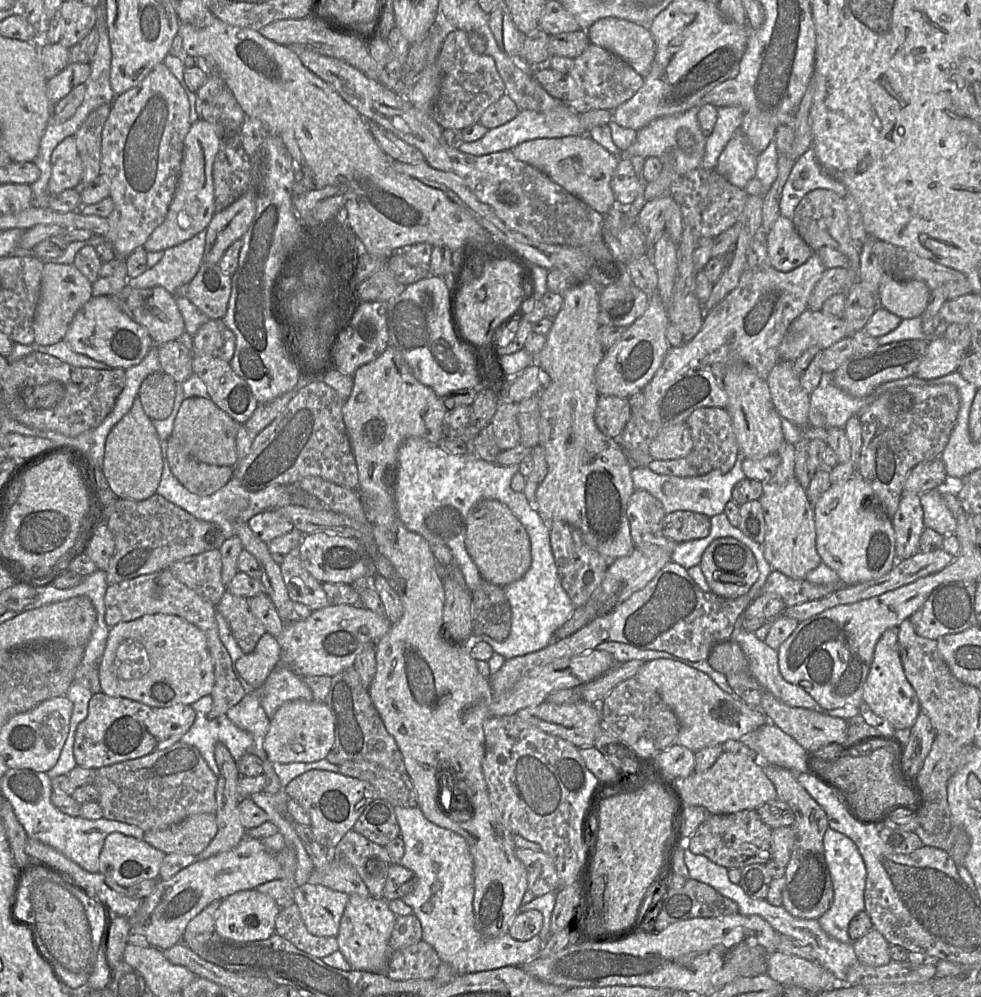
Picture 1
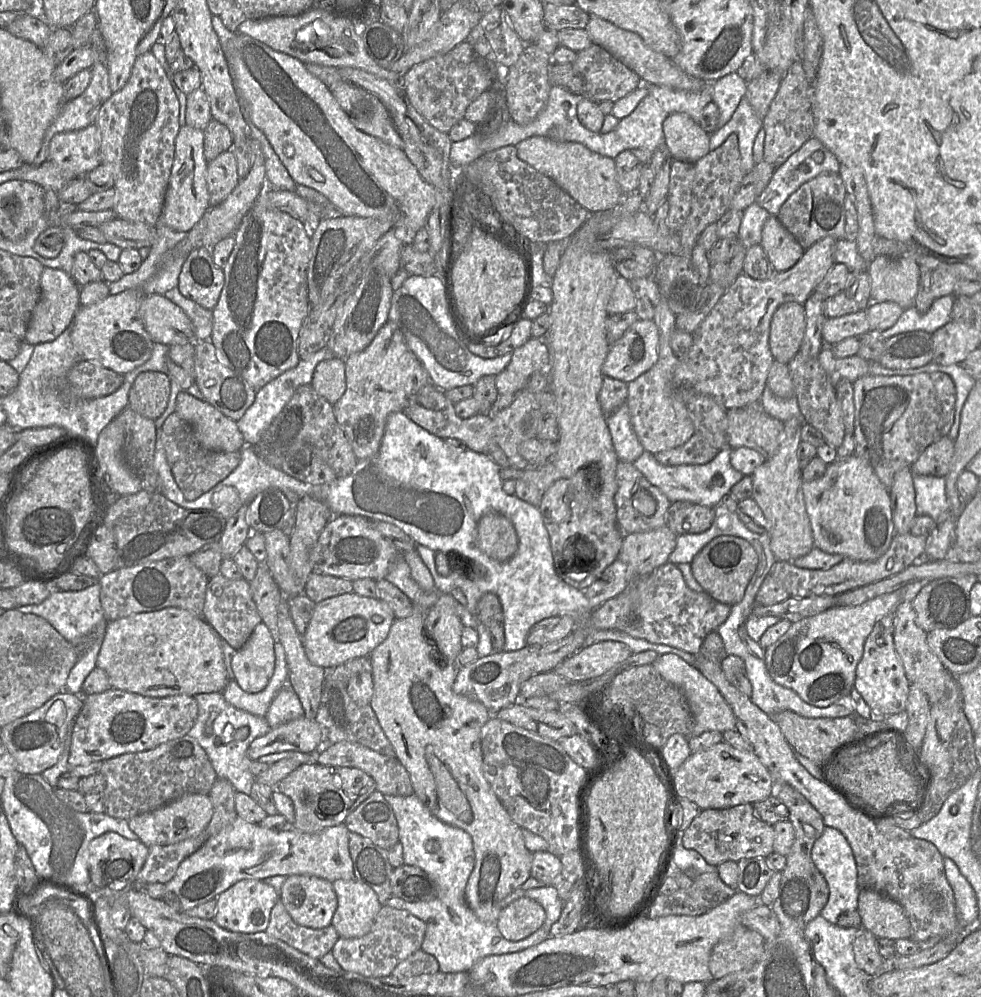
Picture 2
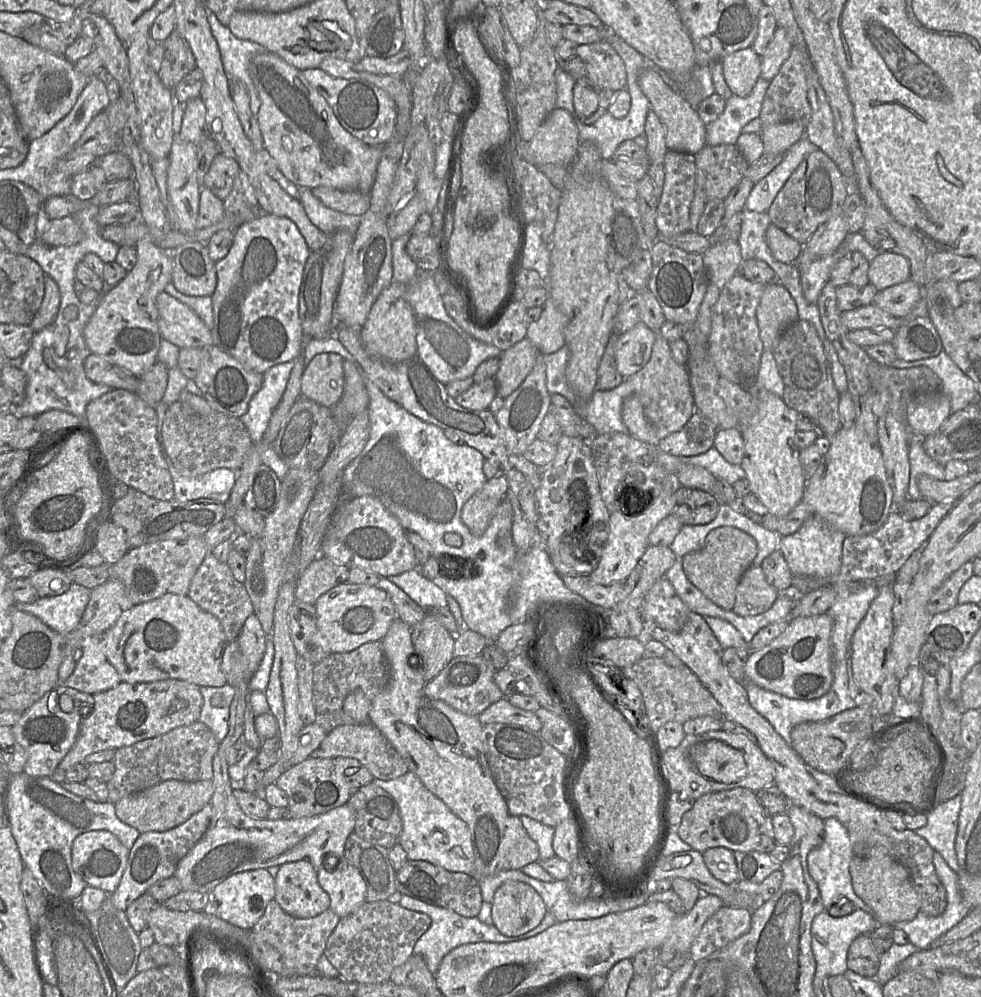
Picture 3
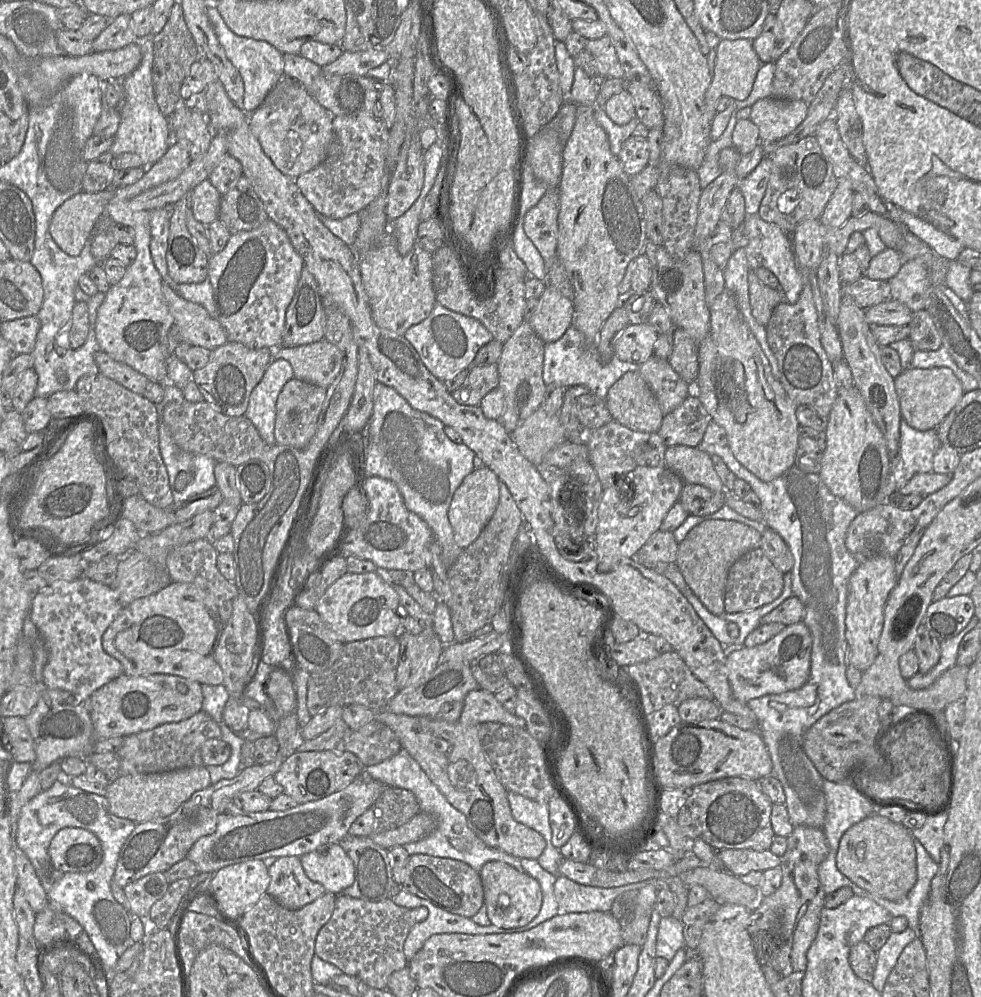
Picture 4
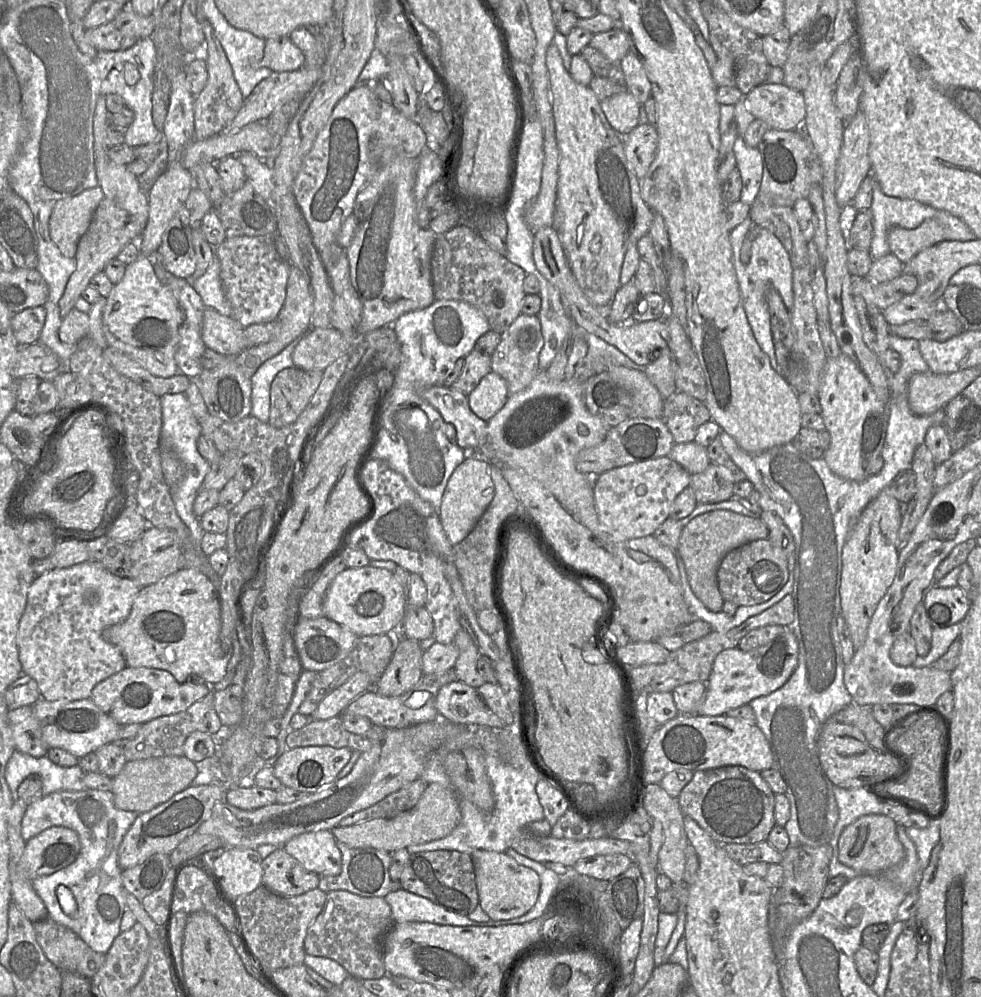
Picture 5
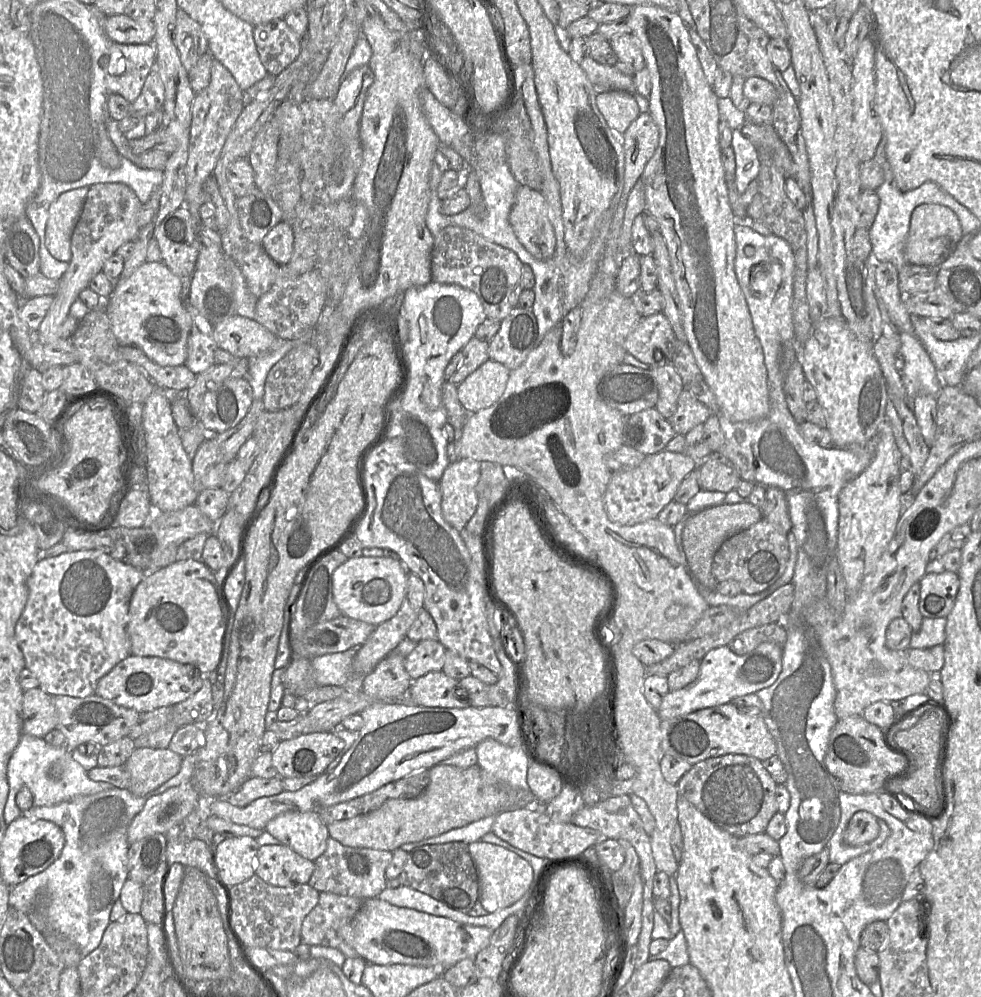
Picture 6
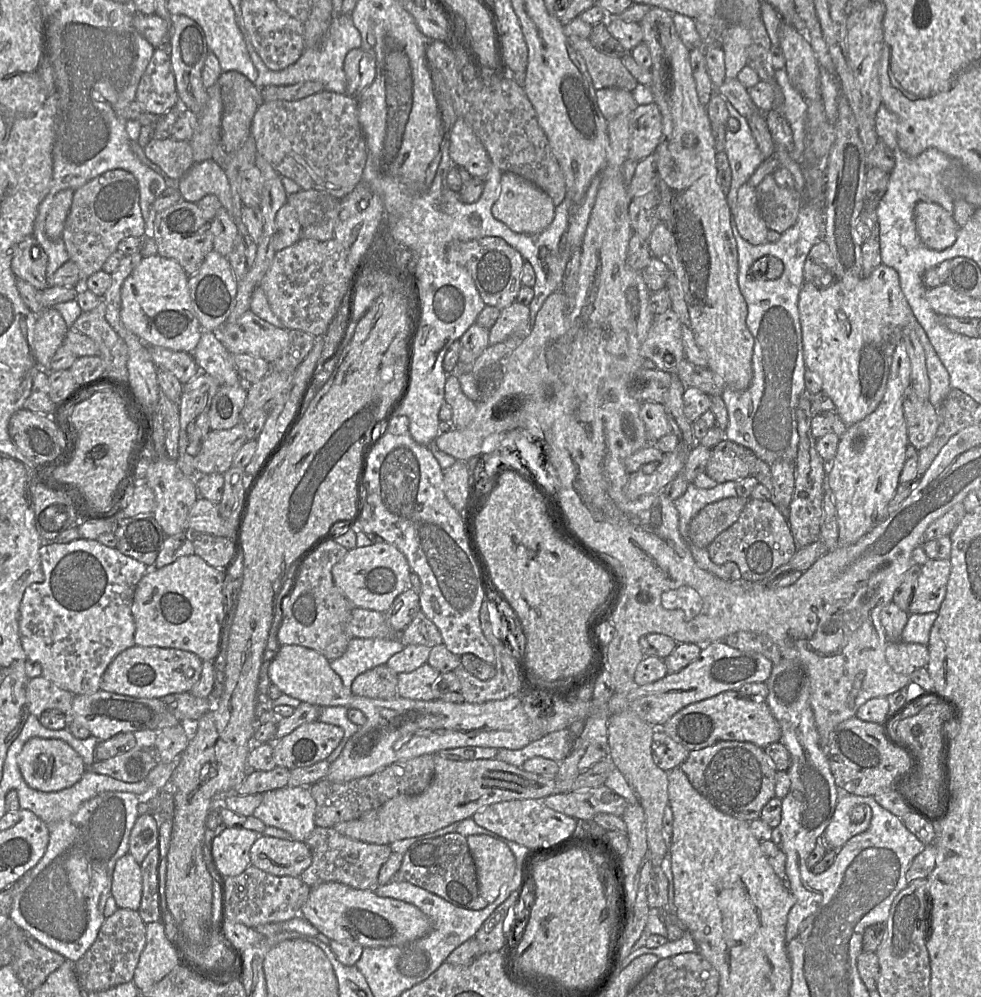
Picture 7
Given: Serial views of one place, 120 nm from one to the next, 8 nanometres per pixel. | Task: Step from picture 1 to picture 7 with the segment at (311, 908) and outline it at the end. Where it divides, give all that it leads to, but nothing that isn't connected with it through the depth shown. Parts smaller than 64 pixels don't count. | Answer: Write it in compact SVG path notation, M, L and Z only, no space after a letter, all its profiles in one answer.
M261 834L250 849L251 864L275 876L300 877L312 862L308 845Z

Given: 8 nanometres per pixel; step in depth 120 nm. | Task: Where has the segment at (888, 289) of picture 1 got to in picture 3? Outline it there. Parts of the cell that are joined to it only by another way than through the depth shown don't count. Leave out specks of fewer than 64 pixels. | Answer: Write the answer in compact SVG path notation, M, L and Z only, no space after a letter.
M879 253L871 262L868 269L869 283L878 292L901 284L910 279L910 264L908 260L896 253Z

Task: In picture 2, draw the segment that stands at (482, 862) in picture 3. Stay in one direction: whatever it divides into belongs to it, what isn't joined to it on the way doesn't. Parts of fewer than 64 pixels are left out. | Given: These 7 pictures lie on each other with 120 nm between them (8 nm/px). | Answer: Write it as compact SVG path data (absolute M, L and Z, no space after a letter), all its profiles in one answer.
M415 605L415 610L410 616L395 619L385 640L381 642L369 655L374 683L374 690L370 700L370 706L373 709L386 737L390 741L396 753L397 759L408 771L416 796L436 817L438 815L438 811L441 811L442 805L444 805L448 812L448 816L439 816L439 820L463 829L471 836L475 853L475 866L467 882L466 901L469 908L481 921L487 924L496 924L498 917L504 908L504 898L506 898L516 889L520 888L522 884L525 883L531 876L530 870L533 853L526 848L521 828L510 818L509 814L498 800L483 773L481 728L493 714L490 713L490 711L481 702L456 694L453 691L452 686L459 672L460 665L458 663L445 663L437 653L434 645L429 640L424 630L424 619L426 612L426 609L419 608Z

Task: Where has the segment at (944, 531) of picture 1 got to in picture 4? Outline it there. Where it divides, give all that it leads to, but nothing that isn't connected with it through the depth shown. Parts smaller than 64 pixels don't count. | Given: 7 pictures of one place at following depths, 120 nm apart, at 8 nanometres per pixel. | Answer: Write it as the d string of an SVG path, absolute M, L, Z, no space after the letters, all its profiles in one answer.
M900 421L900 442L897 456L891 459L891 474L897 473L897 490L906 486L917 473L933 472L933 457L941 443L937 429L919 431Z

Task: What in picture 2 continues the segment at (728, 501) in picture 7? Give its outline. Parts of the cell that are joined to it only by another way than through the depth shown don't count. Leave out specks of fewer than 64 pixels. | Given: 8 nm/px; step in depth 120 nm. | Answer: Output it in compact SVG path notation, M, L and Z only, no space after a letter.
M721 535L712 539L690 563L693 576L704 592L718 602L733 606L738 604L758 565L758 554L745 539Z

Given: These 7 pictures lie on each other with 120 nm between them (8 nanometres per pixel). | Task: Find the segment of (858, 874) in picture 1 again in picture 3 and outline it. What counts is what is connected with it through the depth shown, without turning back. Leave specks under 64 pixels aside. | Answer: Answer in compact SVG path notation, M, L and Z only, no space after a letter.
M834 817L825 819L824 825L824 840L821 845L809 852L808 869L819 887L825 910L828 911L840 901L851 901L857 908L873 915L873 910L855 893L852 887L850 863L854 851L847 828Z

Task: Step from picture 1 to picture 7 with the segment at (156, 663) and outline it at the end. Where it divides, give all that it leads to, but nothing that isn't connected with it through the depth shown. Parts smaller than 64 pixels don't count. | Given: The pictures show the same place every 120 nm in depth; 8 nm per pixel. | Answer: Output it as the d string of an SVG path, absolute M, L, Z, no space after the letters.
M192 554L182 556L154 572L148 572L136 588L132 614L136 645L186 650L196 654L202 661L210 661L213 666L219 657L222 631L228 614L227 581L223 581L222 569L215 568L198 555Z

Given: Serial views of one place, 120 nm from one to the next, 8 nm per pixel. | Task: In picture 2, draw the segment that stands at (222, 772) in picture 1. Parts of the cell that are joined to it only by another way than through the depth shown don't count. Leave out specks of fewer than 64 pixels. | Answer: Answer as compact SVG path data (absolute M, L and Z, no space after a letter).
M218 778L212 786L209 797L213 806L213 816L206 827L206 840L230 825L238 816L235 808L236 790L223 778Z

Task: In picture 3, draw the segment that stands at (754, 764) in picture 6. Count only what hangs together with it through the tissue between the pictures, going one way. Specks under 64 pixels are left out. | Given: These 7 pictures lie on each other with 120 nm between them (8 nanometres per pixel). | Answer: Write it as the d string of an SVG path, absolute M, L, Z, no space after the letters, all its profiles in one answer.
M739 787L708 793L696 799L693 807L683 815L676 832L692 850L701 853L710 848L724 847L732 851L770 854L778 845L772 816L761 805L754 791Z

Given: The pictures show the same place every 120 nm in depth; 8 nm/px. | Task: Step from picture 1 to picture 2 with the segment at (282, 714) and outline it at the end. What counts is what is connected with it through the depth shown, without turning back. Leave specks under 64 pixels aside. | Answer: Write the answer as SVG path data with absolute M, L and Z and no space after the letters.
M303 716L273 727L265 735L254 739L247 755L251 761L259 761L266 755L285 751L310 753L317 749L321 739L319 723Z

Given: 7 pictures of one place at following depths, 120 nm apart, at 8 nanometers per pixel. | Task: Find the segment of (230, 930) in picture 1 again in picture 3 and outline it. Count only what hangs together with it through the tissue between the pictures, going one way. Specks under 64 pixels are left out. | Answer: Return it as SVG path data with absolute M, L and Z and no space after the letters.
M265 868L235 873L219 883L212 891L210 910L221 919L239 928L251 930L265 913L268 903L275 896L275 881Z

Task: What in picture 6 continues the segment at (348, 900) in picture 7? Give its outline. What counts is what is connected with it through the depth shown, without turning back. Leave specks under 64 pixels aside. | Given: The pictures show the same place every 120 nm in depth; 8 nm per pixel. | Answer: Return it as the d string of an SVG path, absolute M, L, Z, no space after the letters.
M379 897L364 899L353 920L353 947L367 963L406 964L448 969L485 949L493 930L455 922L410 908L392 905Z

